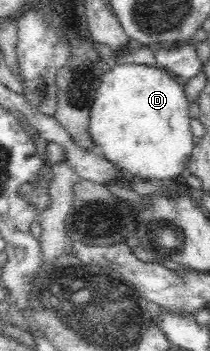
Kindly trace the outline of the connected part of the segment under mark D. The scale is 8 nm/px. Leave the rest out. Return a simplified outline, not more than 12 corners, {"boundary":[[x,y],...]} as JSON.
{"boundary":[[111,64],[90,109],[104,157],[144,181],[186,174],[184,82]]}

